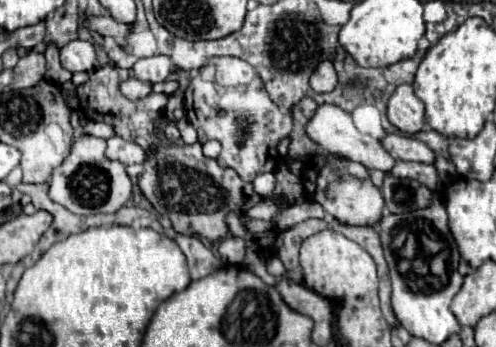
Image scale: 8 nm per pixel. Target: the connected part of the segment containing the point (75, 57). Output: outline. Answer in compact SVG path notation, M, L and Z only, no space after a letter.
M74 39L60 49L60 63L70 73L90 71L94 67L94 61L96 61L96 49L88 41Z

